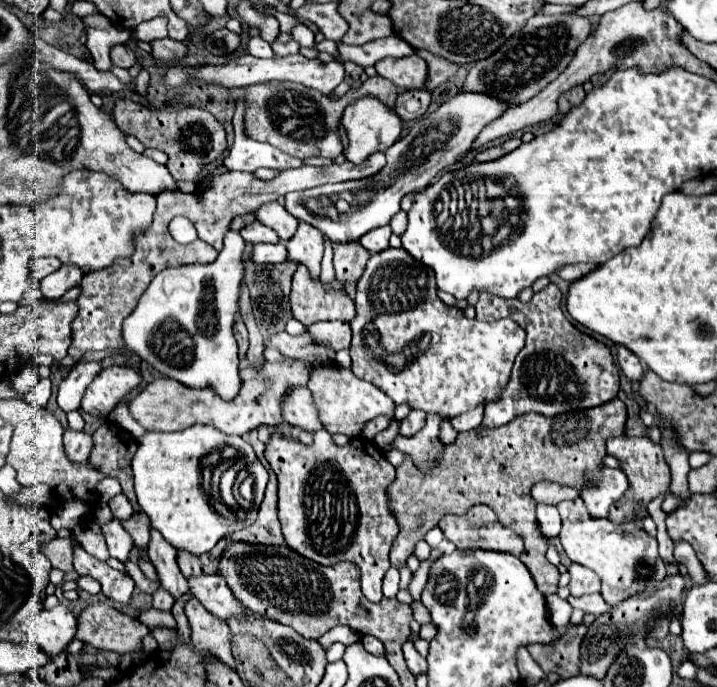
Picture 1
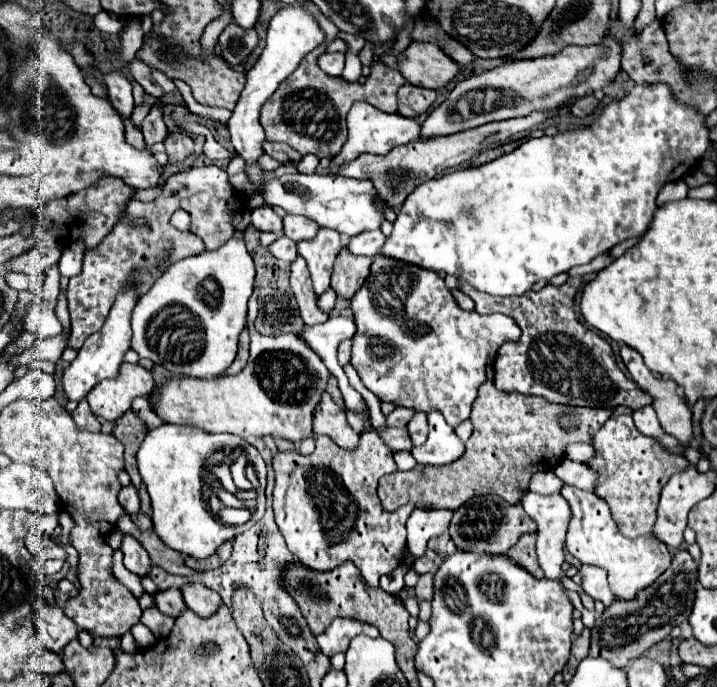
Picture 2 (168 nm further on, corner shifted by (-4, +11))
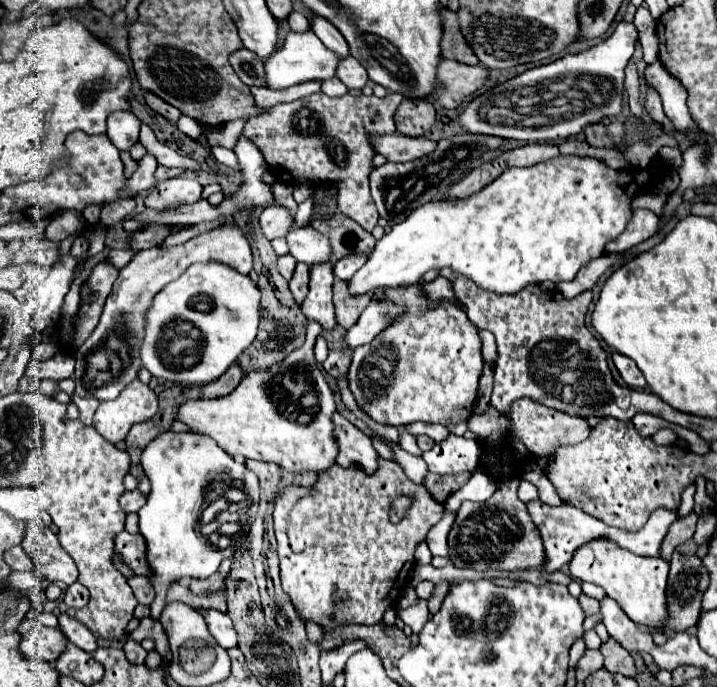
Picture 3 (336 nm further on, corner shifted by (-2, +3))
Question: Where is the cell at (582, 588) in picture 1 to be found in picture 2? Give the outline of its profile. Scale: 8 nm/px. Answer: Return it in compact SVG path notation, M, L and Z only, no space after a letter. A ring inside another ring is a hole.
M582 564L580 566L580 576L582 576L582 590L592 596L594 600L600 600L604 602L606 606L614 600L614 594L610 592L608 588L608 582L606 582L606 572L604 568L596 568L592 564Z

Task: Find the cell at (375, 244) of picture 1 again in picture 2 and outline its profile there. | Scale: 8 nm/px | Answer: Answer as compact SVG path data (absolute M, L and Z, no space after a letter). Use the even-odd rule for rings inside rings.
M372 230L372 232L362 232L358 236L350 238L350 252L352 254L360 254L360 256L376 256L380 252L380 248L384 246L386 236L380 230Z

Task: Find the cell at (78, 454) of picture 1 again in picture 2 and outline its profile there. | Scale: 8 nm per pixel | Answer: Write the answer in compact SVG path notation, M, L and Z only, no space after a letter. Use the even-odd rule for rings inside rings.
M80 400L78 408L72 412L72 418L74 418L74 422L76 422L76 426L80 430L86 430L86 432L98 432L100 430L100 422L92 414L92 410L90 410L86 400Z

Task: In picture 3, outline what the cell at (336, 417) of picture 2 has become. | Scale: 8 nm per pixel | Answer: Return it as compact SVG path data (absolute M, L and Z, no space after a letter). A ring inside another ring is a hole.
M338 412L334 414L336 424L336 442L340 446L338 466L350 468L358 464L366 474L374 474L378 470L378 452L372 446L372 440L360 432L354 424L342 418Z

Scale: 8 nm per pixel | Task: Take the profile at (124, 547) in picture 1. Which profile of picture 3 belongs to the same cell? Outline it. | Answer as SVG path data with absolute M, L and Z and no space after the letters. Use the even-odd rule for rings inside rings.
M134 576L134 578L128 580L128 584L134 590L134 596L136 596L138 604L144 604L144 606L152 604L156 592L154 592L154 588L150 584L150 578L146 578L146 576Z

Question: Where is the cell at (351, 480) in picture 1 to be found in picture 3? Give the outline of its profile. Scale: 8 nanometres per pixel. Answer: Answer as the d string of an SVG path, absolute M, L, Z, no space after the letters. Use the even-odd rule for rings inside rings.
M384 458L378 460L380 468L376 474L366 476L360 468L352 466L344 470L334 466L318 476L318 484L308 490L300 486L290 486L276 498L274 508L274 530L278 540L280 558L280 580L284 592L290 596L298 618L302 622L316 622L324 632L332 632L336 624L378 624L388 608L394 608L398 596L404 590L408 572L414 568L414 550L424 542L428 530L442 518L444 506L438 504L426 488L414 484L396 462ZM394 496L410 496L413 504L402 522L390 522L390 508Z

